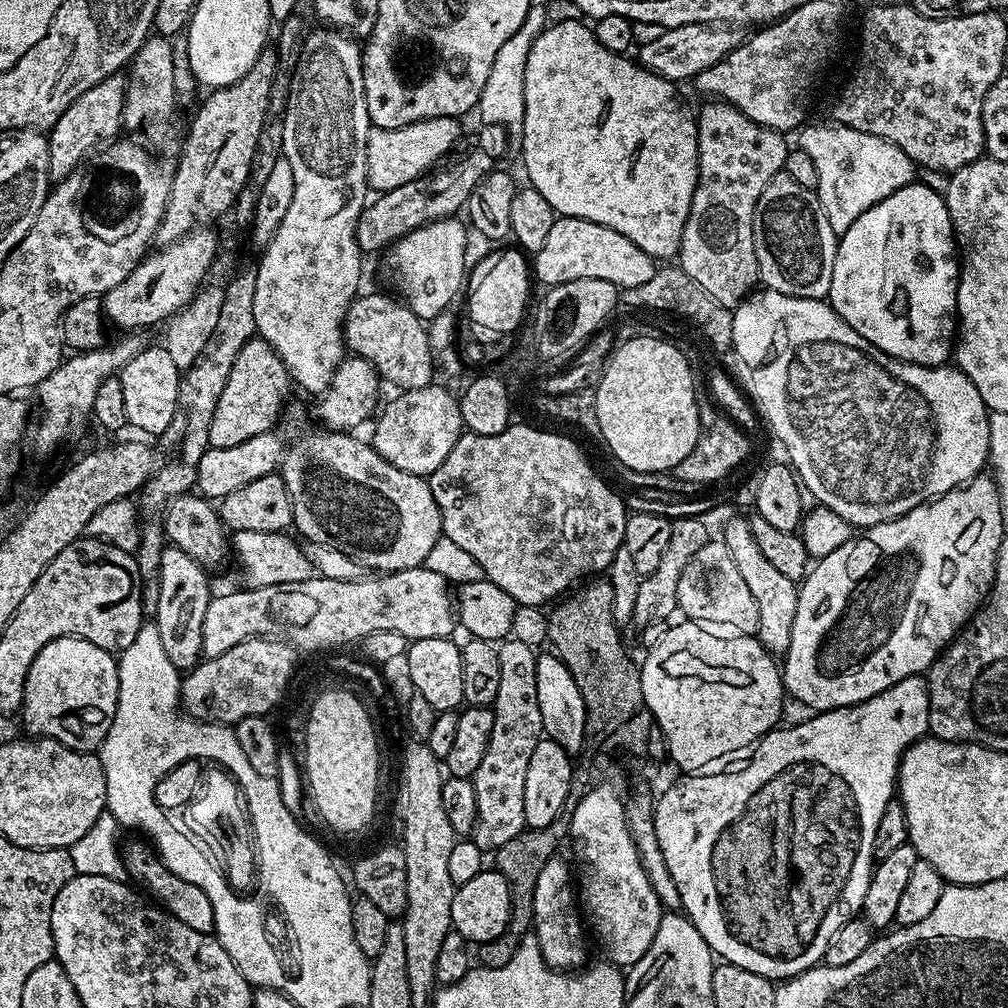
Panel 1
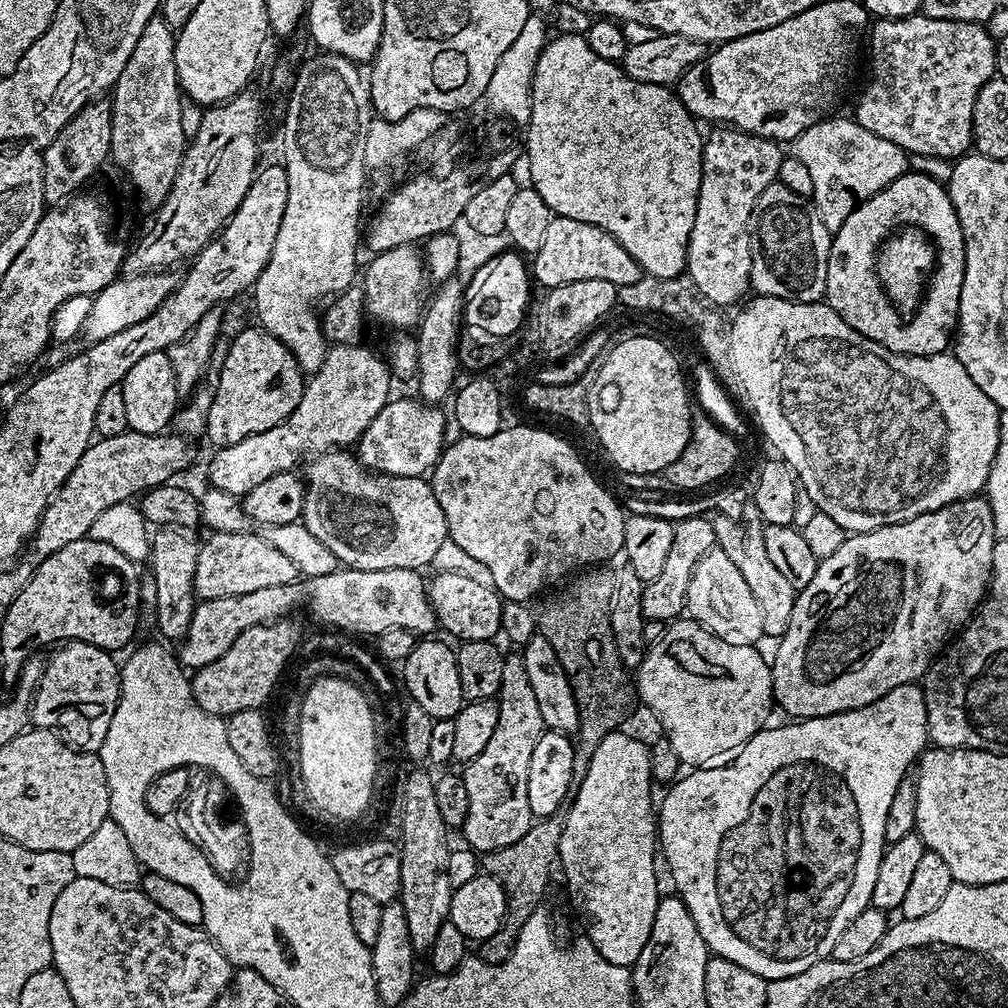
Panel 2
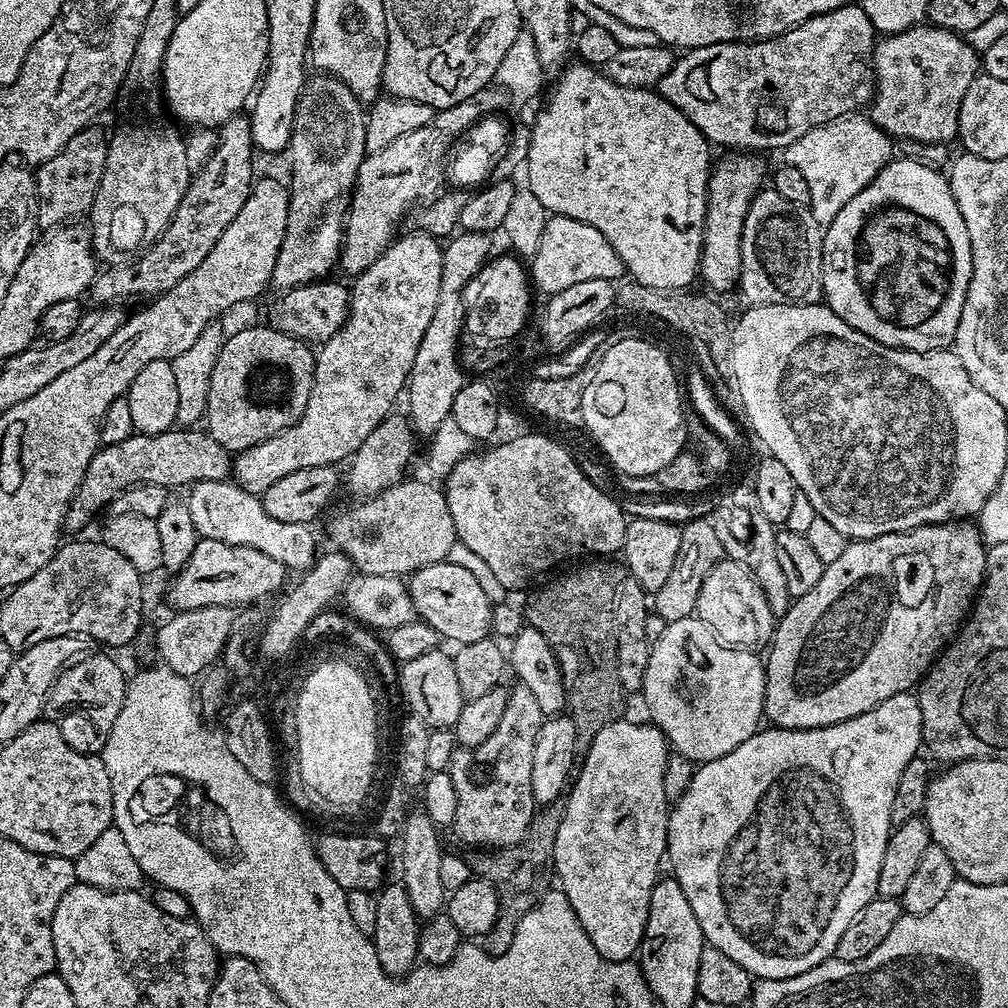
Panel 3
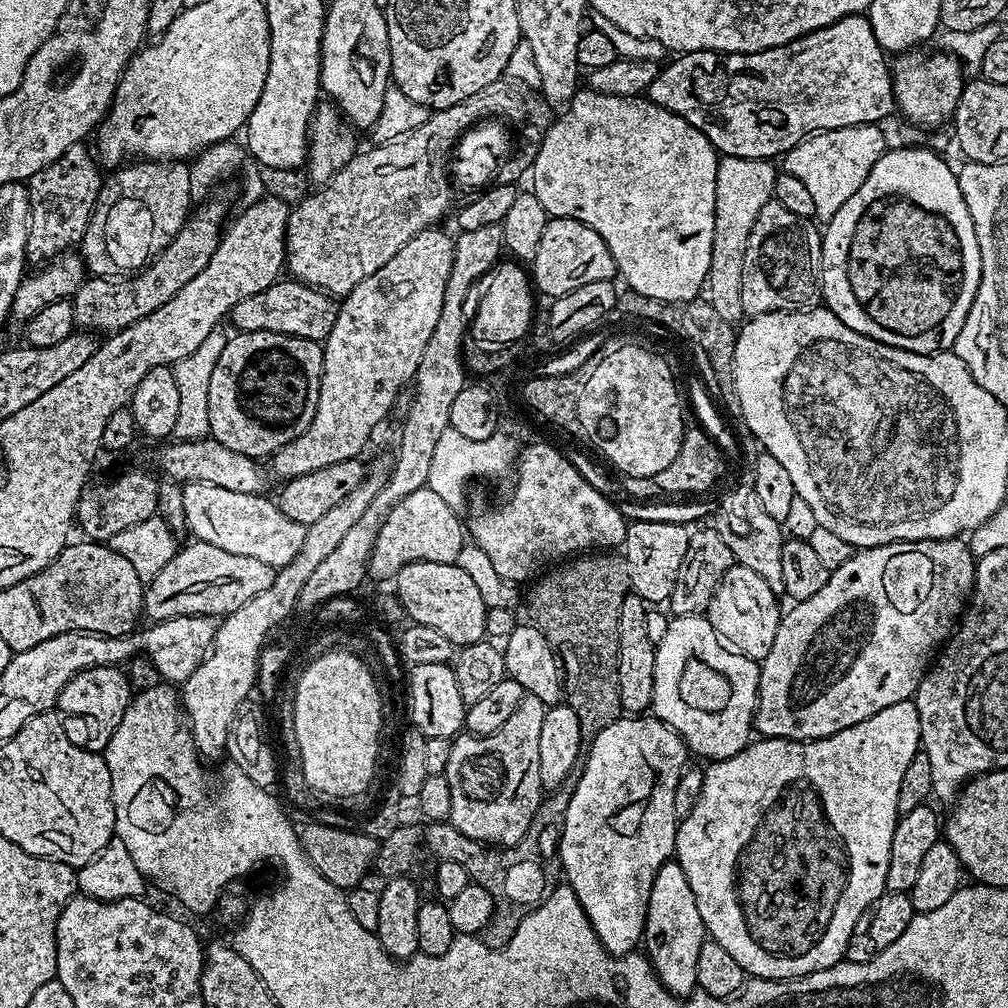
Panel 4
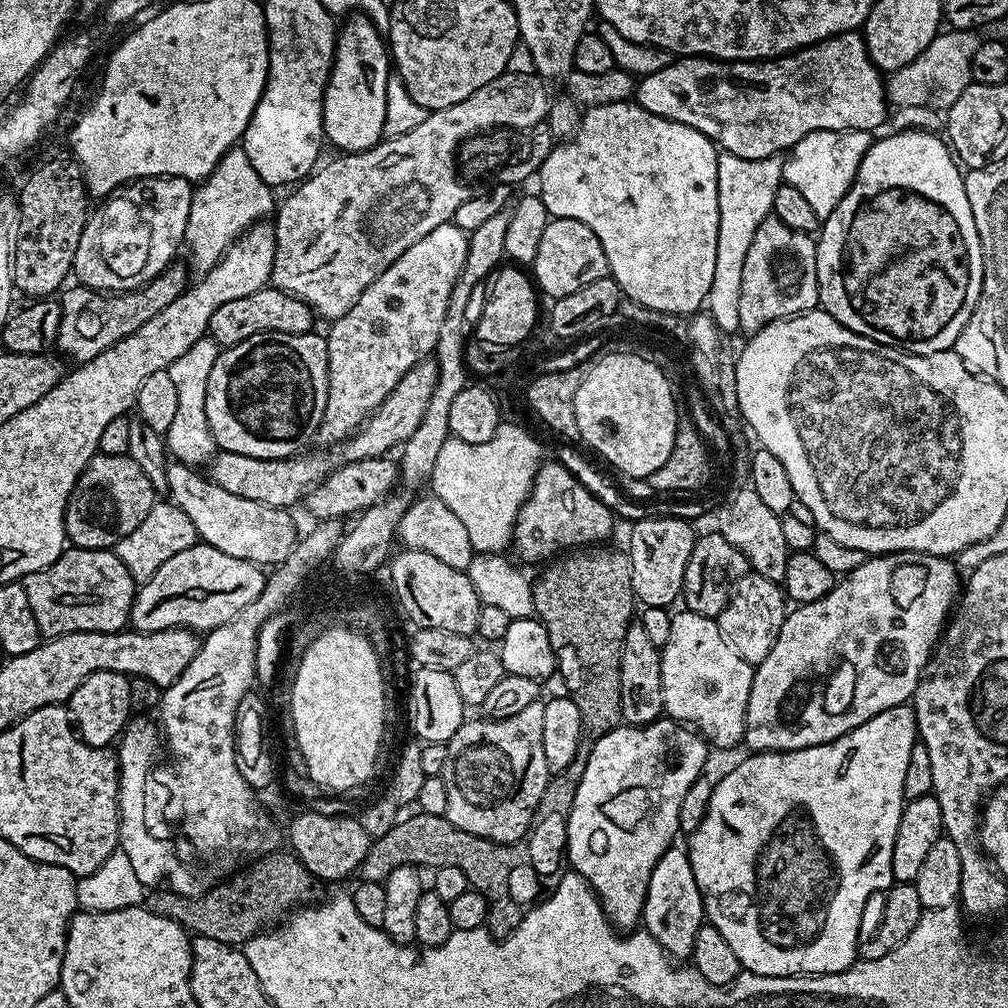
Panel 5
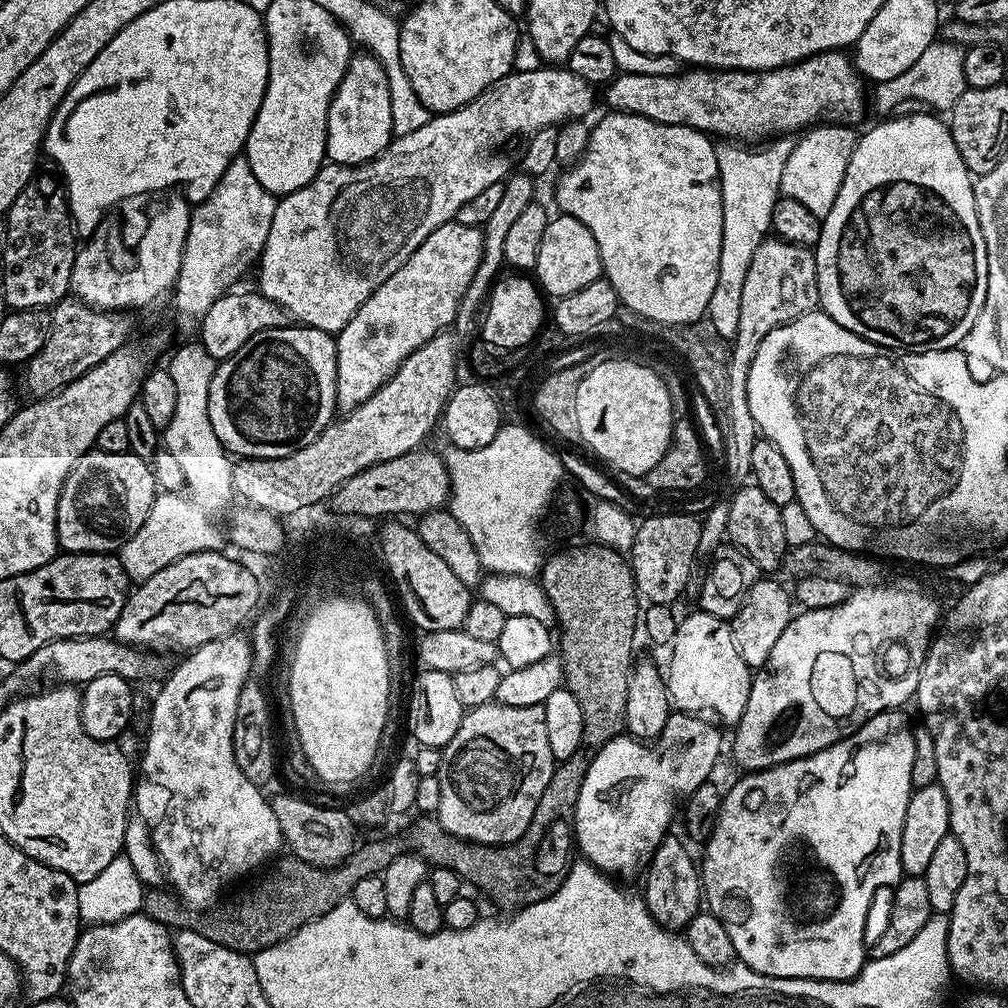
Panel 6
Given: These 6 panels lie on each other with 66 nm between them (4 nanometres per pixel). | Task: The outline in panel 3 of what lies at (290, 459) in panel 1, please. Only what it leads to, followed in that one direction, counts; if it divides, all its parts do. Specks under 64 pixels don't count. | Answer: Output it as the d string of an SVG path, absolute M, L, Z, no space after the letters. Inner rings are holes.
M405 478L377 496L369 496L357 508L349 510L332 524L332 540L353 565L363 574L398 576L407 578L420 568L447 561L450 548L457 542L454 518L450 518L450 506L446 506L443 491L435 483Z

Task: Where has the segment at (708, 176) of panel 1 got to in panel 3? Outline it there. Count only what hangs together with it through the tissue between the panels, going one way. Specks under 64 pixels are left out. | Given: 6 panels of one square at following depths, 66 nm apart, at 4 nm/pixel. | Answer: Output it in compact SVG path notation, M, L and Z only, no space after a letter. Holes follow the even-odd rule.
M728 154L725 160L717 159L715 161L712 176L708 180L708 206L706 208L706 222L704 223L704 246L700 255L700 276L710 287L716 292L728 292L731 288L735 289L740 282L740 271L742 270L742 262L744 261L744 251L742 250L742 242L744 241L744 223L746 222L746 214L750 210L750 206L754 202L754 198L766 184L766 172L764 176L764 160L765 157L760 154Z

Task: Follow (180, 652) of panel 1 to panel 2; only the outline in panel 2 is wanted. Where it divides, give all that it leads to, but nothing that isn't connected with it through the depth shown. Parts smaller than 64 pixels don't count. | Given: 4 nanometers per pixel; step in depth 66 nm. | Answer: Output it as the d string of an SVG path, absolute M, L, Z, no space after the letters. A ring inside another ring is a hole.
M172 525L159 527L153 533L151 554L148 559L150 573L154 576L158 589L158 632L160 636L163 635L173 642L182 640L188 632L196 605L193 580L200 544L193 536L195 535L185 528Z

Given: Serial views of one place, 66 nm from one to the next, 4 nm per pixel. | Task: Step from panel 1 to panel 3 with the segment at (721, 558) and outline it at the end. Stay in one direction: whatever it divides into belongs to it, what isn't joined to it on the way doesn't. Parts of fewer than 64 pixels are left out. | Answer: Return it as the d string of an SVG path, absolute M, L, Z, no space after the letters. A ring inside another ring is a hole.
M727 558L719 560L714 570L706 574L695 615L723 644L749 650L760 650L763 644L765 647L771 641L778 623L770 610L770 602L766 602L766 594L762 594L762 586L758 586L750 570Z

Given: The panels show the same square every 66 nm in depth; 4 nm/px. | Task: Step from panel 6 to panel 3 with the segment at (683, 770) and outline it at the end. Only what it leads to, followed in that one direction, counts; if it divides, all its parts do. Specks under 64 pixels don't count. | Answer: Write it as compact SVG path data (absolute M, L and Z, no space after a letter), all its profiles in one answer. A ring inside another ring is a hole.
M629 718L615 720L610 726L602 726L586 754L586 758L579 765L578 775L571 785L570 791L566 796L565 816L562 818L561 825L555 831L552 844L553 864L555 879L559 882L559 891L566 894L582 930L594 942L594 950L602 954L602 958L622 962L623 960L632 960L640 951L640 944L644 940L644 931L646 922L650 914L650 894L654 886L661 879L660 863L663 865L666 860L668 850L668 814L670 811L670 802L666 798L666 782L664 781L664 772L668 769L668 758L670 755L670 745L664 736L661 728L656 727L651 722L645 724L635 724Z

